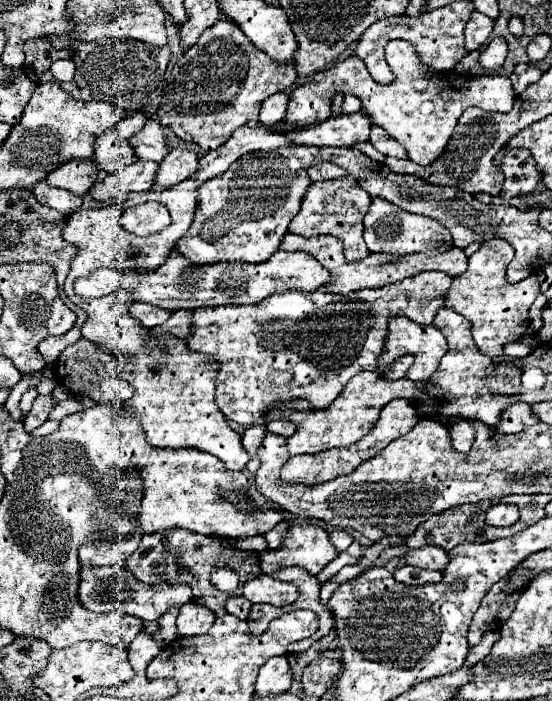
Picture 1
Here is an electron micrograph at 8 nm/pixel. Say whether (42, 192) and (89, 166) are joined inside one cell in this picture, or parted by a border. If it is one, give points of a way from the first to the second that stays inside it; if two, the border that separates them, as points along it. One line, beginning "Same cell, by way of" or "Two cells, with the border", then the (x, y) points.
Two cells, with the border (45, 180), (51, 187), (66, 189), (67, 191), (70, 191), (71, 193), (74, 193), (75, 195), (78, 195), (79, 197), (83, 198)

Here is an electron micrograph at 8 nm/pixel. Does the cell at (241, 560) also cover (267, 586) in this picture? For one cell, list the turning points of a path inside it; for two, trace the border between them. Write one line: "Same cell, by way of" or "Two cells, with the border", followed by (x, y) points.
Two cells, with the border (242, 586), (244, 586), (244, 584), (247, 583), (247, 581), (255, 579), (255, 577), (258, 577), (260, 574), (262, 574)

